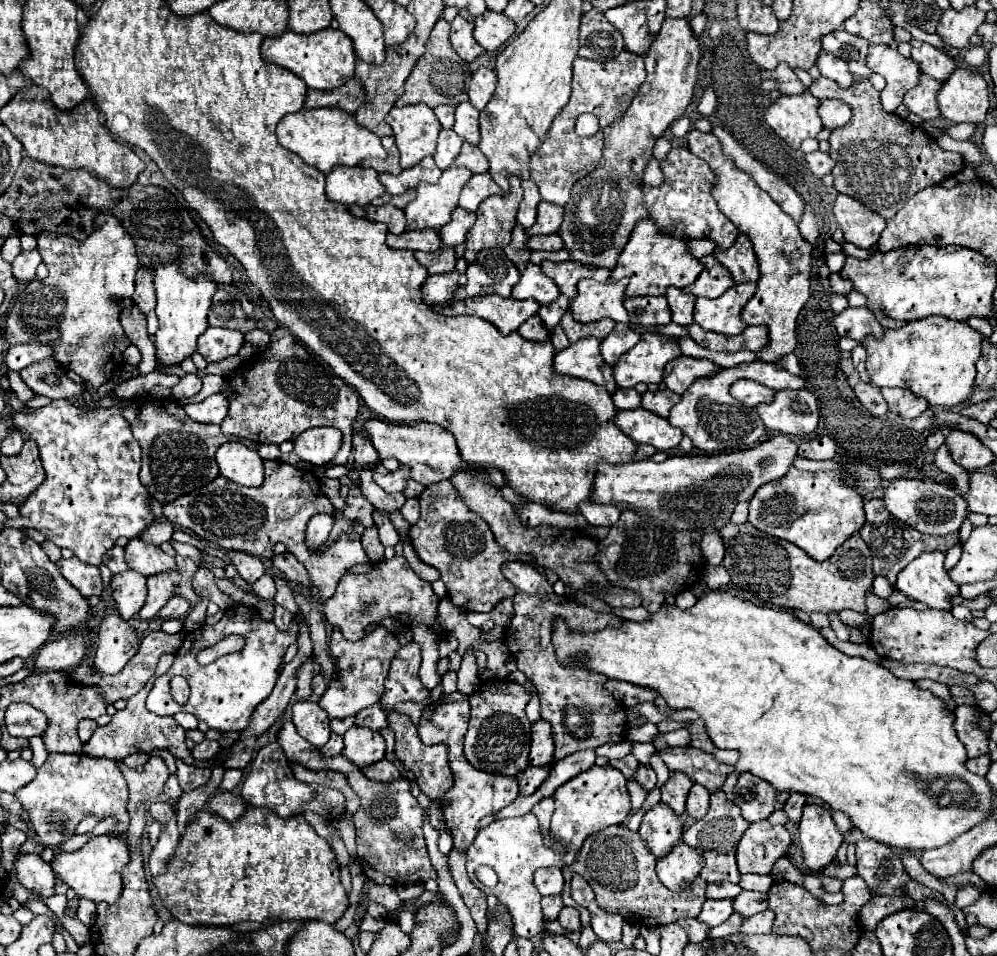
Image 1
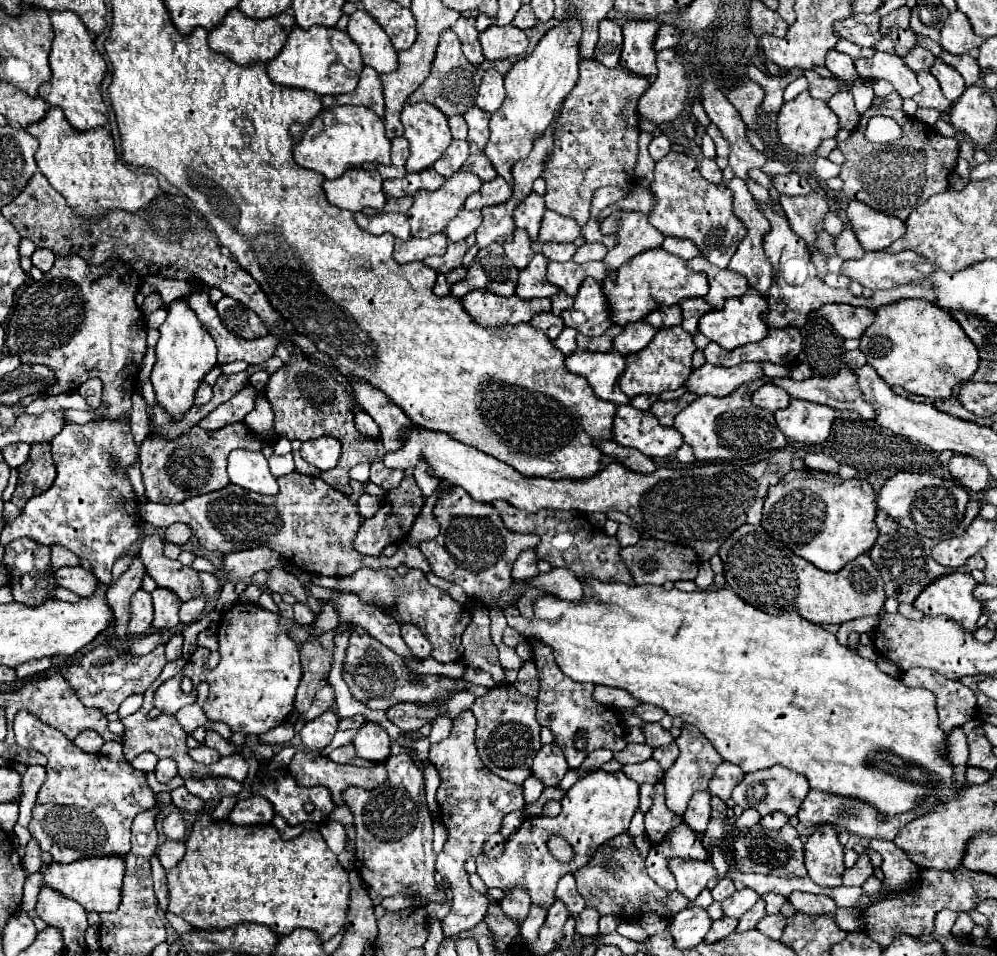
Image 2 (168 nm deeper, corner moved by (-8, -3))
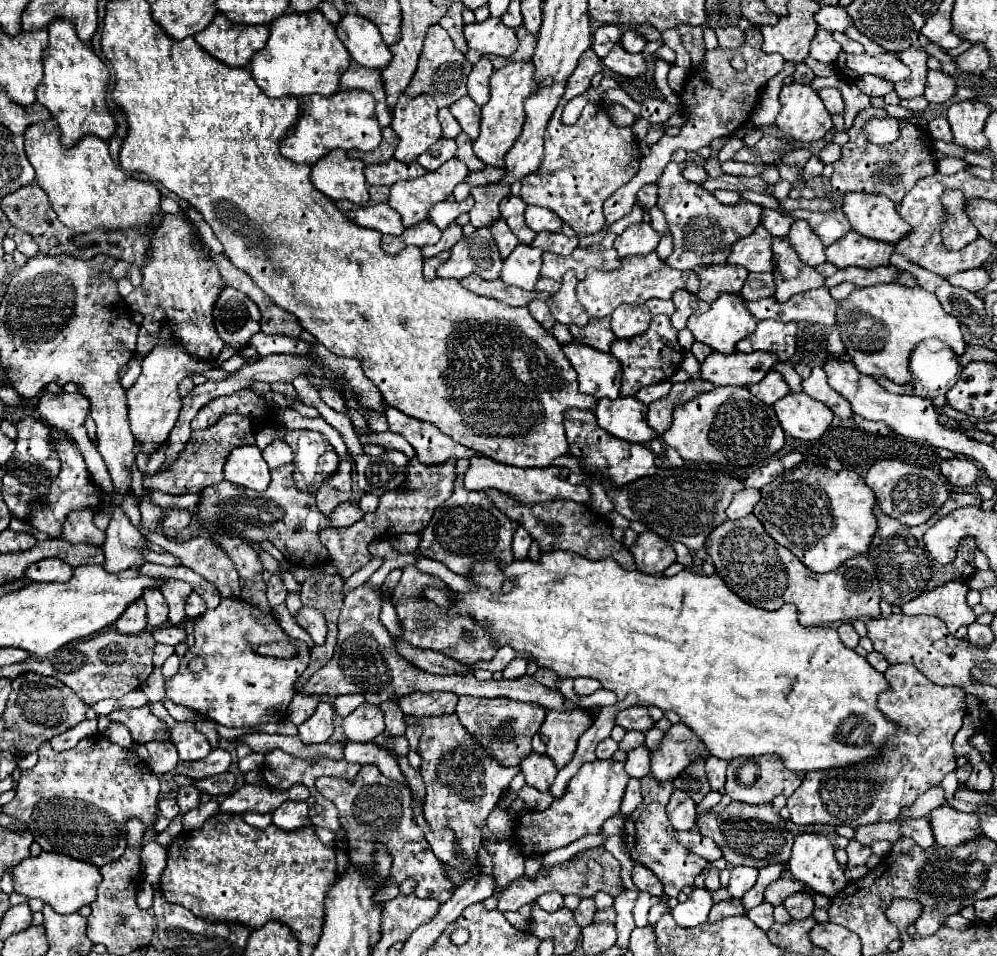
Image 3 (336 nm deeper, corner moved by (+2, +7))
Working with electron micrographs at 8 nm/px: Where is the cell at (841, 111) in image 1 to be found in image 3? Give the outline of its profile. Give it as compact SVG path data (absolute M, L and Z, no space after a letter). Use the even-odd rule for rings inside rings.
M821 89L819 97L823 99L823 103L831 115L843 111L843 99L841 99L841 93L837 89Z

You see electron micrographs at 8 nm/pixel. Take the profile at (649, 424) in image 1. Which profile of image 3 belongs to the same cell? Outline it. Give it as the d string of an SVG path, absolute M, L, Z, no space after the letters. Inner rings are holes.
M617 397L613 401L599 399L595 407L597 423L607 433L639 445L649 445L659 437L659 433L647 425L645 413L647 405L643 405L635 397Z

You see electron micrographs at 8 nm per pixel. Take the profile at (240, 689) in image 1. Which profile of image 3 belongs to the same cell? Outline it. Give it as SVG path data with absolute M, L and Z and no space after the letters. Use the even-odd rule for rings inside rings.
M229 597L221 599L221 603L215 609L207 609L201 617L195 621L195 645L187 649L187 653L181 657L179 671L173 679L165 681L165 691L167 699L171 699L177 705L185 705L193 711L197 711L201 717L207 717L215 723L221 723L225 727L247 727L247 725L261 725L261 723L281 723L287 715L287 705L291 703L295 695L295 681L299 675L307 669L309 665L309 647L303 641L295 641L289 635L283 633L275 617L263 615L259 607L239 599L239 597ZM273 641L289 641L297 647L295 657L265 657L259 655L253 645L263 645L263 643L273 643ZM201 655L205 657L207 665L199 673L187 671L187 663L195 657Z

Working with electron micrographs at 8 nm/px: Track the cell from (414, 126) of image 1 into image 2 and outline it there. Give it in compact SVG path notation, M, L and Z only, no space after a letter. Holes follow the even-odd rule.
M407 103L401 111L401 121L411 149L405 163L409 173L429 169L453 141L447 117L431 103Z

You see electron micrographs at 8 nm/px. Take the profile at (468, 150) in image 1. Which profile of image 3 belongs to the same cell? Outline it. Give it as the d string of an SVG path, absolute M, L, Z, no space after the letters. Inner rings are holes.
M459 133L455 141L457 141L457 159L463 161L469 167L469 171L481 171L485 165L483 165L483 161L479 161L475 157L475 153L471 149L471 139L465 133Z

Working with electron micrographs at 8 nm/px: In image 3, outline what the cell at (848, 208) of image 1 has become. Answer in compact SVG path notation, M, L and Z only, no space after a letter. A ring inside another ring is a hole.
M847 193L843 197L843 211L853 227L853 231L863 237L877 241L899 241L905 237L909 225L897 213L895 203L891 203L883 195L867 195L867 193Z

